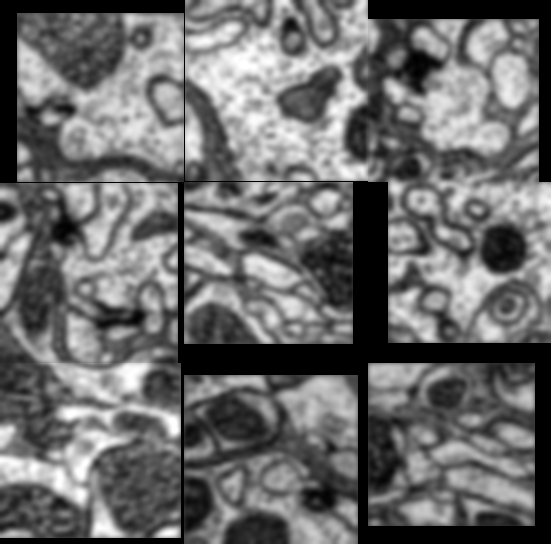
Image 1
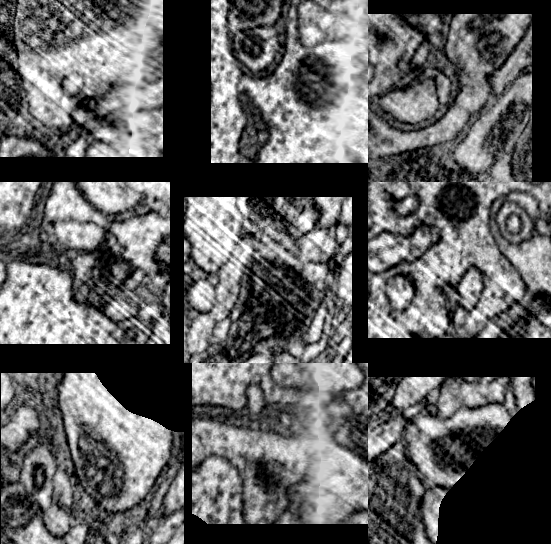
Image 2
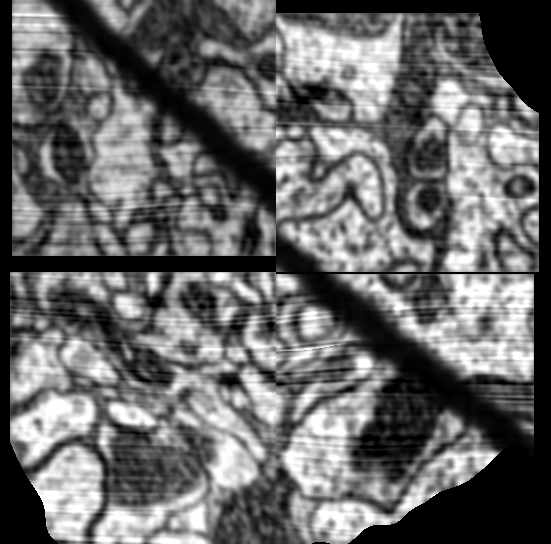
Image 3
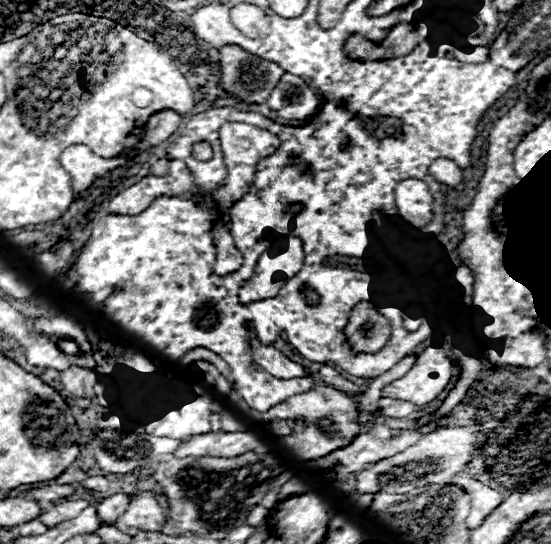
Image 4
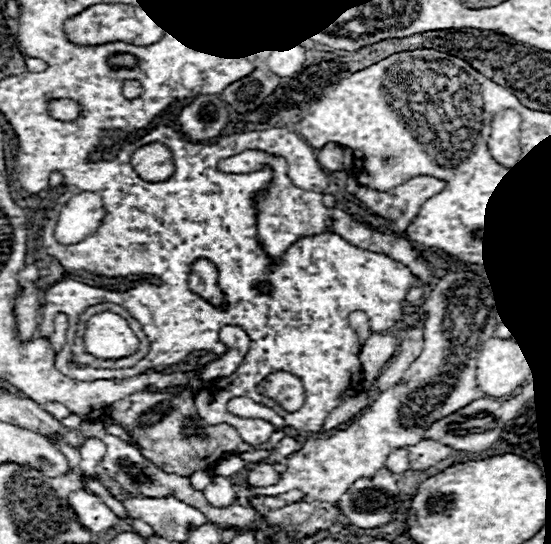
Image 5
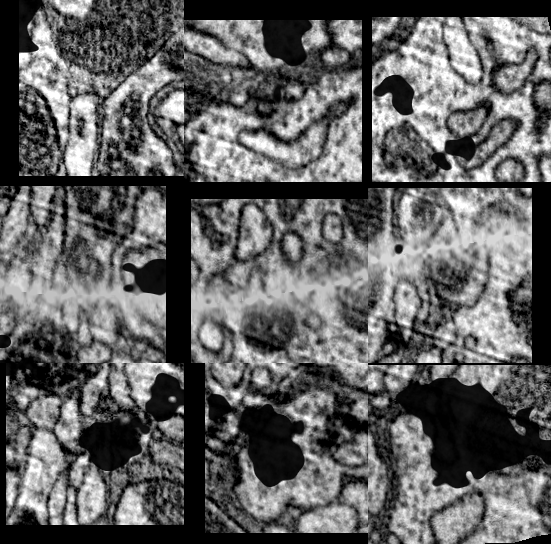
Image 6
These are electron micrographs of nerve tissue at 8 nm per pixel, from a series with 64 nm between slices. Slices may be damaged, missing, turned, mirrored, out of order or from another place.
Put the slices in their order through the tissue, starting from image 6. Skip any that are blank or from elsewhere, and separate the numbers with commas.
6, 1, 2, 4, 3, 5

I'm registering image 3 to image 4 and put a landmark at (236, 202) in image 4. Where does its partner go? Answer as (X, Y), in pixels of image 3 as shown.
(297, 214)

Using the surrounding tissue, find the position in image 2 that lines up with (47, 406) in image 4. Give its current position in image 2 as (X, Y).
(89, 468)

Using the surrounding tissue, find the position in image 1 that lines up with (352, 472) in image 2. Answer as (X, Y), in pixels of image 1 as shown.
(5, 285)

